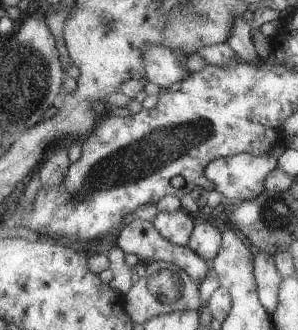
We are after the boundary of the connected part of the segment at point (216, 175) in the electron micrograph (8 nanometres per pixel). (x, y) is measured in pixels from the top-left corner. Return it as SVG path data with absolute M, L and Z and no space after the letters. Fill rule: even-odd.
M233 154L211 160L205 166L205 176L225 201L250 200L266 190L264 181L269 172L278 168L277 160L271 155Z

